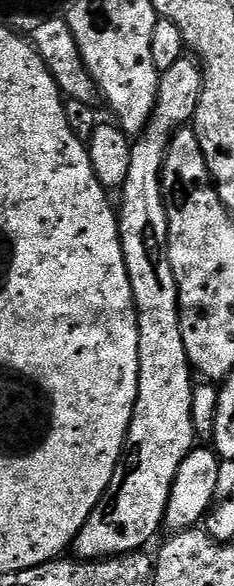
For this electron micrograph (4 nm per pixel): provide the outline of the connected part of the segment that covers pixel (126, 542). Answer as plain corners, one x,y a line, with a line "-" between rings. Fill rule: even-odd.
182,58
179,62
175,62
175,66
171,66
171,70
161,73
161,84
157,88
153,113
149,116
149,121
145,124
145,129
141,132
138,140
132,141
133,149
131,150
131,170
127,170
127,182
119,190
121,196
121,208
119,204
119,223
121,225
121,245
123,246
123,254
125,255
125,265
129,271
129,281
133,287
133,302
137,309
137,321
139,322
139,394
137,395
137,405
133,411
133,421
129,427
128,447
131,451
127,456
127,464
129,460
129,469
120,477
119,483
116,485
115,491
112,493
111,499
100,510
93,513
93,517
87,521
85,528
81,531
80,536
73,541
71,552
78,560
107,560
111,556
128,556
131,552
142,551
146,546
145,543
156,534
162,531
165,523
165,514
169,511
169,499
173,493
173,485
177,482
177,475
181,472
183,462
188,458
190,452
193,451
198,443
199,437
195,426
193,425
193,397
195,389
193,389
193,380
195,381
195,373
192,364
187,358
187,346
183,344
183,334
181,333
181,303
177,297
177,279
173,273
173,267
169,261
169,215
165,209
165,195
161,193
161,167
165,165
165,156
169,153
169,144
172,142
175,133
186,127
192,121
193,115
197,113
197,107
201,101
201,90
203,85
203,68
196,59

